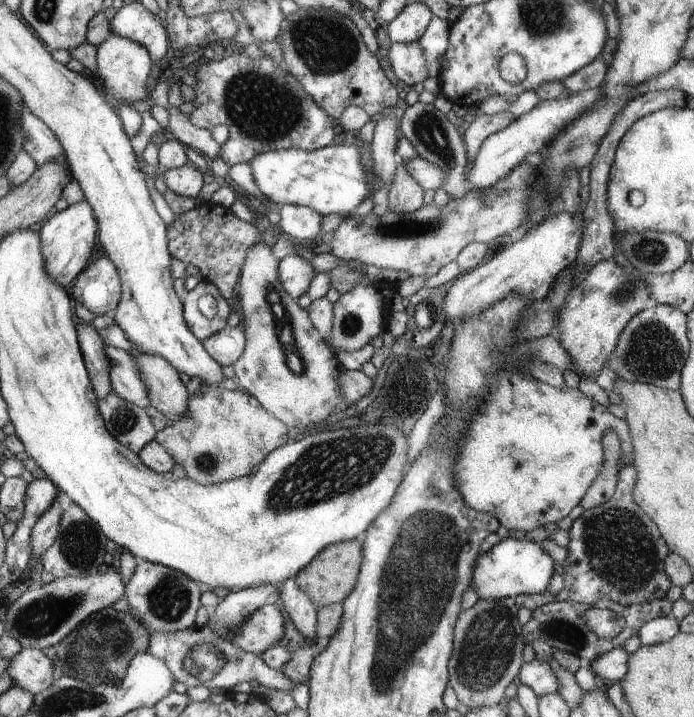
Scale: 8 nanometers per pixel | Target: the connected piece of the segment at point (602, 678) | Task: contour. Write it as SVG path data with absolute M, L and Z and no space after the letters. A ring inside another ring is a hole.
M623 648L615 649L589 665L599 682L607 684L620 683L628 673L630 656L631 654Z

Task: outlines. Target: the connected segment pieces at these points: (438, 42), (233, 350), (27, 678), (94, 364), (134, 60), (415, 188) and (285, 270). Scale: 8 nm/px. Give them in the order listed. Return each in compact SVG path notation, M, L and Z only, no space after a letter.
M433 17L430 29L422 40L430 59L430 78L440 75L442 60L449 46L450 26L446 19Z
M230 326L202 340L202 345L213 360L222 366L234 365L243 354L246 338L242 326Z
M32 648L23 649L10 659L9 662L10 666L8 666L6 670L14 683L11 687L21 687L36 695L53 686L55 682L52 662L50 658L40 650Z
M81 323L76 326L83 359L86 360L87 371L90 372L91 383L94 384L97 398L105 398L111 391L109 363L105 356L106 345L99 332L92 326Z
M112 33L106 41L97 47L97 72L94 77L102 84L104 93L112 103L125 101L138 104L138 100L146 100L146 82L150 72L154 72L152 60L146 47L132 39Z
M401 160L388 192L388 210L412 213L424 205L424 197L425 190Z
M298 253L287 255L284 261L280 262L280 279L283 288L296 300L307 293L315 275L316 272L308 260Z

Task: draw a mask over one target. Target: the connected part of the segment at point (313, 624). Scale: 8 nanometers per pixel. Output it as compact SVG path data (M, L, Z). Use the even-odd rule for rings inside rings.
M295 578L278 585L279 601L293 626L307 639L317 640L317 610L314 602L295 582Z

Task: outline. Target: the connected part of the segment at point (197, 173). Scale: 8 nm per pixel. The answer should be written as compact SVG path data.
M191 163L178 169L166 170L162 179L171 192L192 199L199 196L207 181L204 171Z

